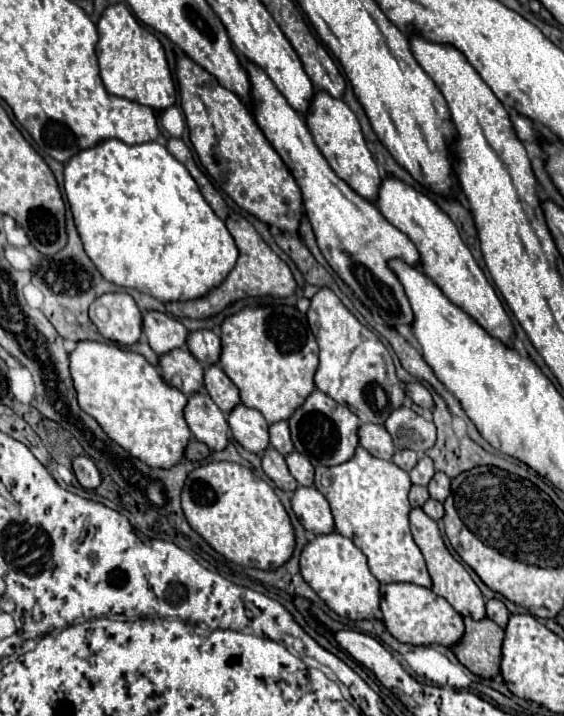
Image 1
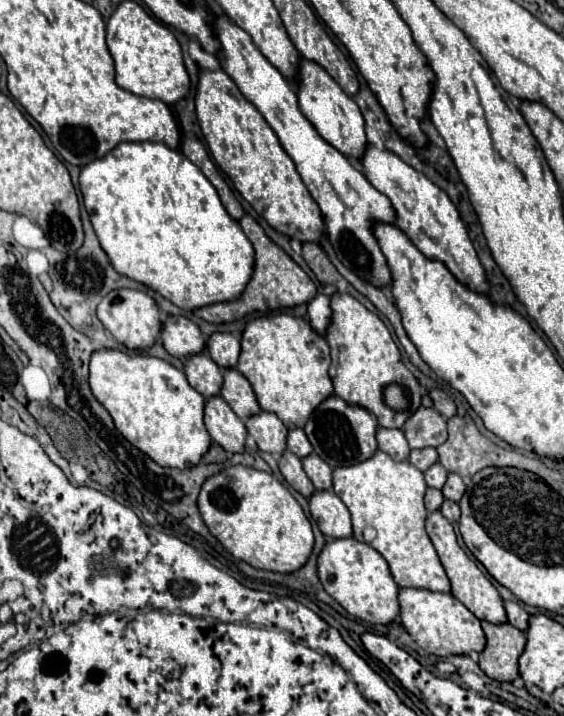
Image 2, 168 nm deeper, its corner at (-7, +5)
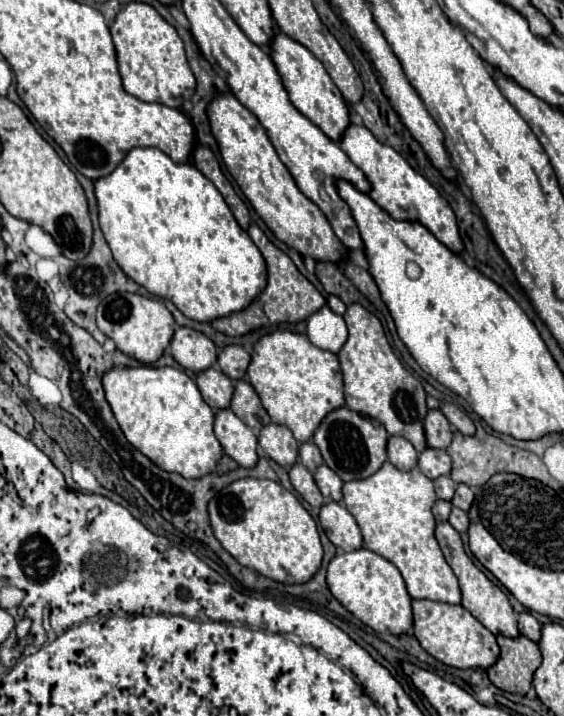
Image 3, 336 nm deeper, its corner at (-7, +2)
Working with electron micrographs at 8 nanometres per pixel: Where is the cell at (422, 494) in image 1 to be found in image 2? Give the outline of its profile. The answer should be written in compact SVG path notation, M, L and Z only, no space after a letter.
M428 489L426 491L426 509L428 509L428 513L438 511L442 507L442 503L444 503L442 491L436 491L436 489Z

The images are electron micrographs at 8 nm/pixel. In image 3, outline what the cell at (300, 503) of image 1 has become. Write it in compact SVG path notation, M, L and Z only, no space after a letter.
M328 502L320 508L320 524L328 536L328 540L350 552L350 550L358 550L362 546L362 534L360 534L360 528L354 520L354 516L344 508L340 506L338 502Z

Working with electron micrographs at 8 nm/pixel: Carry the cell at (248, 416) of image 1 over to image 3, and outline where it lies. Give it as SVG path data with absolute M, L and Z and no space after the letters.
M270 422L268 426L264 426L258 434L258 444L274 462L284 468L292 466L298 458L298 442L292 432L282 424Z

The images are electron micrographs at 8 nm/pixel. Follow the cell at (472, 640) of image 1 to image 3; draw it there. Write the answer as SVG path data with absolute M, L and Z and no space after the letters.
M496 636L496 640L500 646L500 656L486 670L490 682L504 692L526 694L532 686L532 674L542 662L538 644L526 636Z

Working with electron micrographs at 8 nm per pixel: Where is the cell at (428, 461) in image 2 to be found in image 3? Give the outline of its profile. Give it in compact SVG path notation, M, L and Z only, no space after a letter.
M426 448L418 456L418 470L424 476L428 476L430 480L434 480L434 478L438 478L442 474L450 474L450 466L452 466L452 460L444 450Z

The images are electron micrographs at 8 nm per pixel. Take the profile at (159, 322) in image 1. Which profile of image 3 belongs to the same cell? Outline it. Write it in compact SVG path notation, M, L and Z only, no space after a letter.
M180 326L172 336L170 352L182 368L202 372L216 362L218 348L202 332L188 326Z

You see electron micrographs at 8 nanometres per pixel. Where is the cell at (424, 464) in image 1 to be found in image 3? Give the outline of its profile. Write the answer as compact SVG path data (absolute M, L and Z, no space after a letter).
M440 476L440 478L434 480L436 496L442 498L442 500L452 500L452 496L454 496L454 488L456 488L456 482L454 482L450 476Z

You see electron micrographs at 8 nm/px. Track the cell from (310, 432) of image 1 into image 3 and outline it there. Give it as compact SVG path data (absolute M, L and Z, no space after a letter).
M342 406L332 410L316 428L312 442L318 446L324 464L332 468L344 482L360 480L374 474L386 462L386 430L376 420L360 416L350 408Z

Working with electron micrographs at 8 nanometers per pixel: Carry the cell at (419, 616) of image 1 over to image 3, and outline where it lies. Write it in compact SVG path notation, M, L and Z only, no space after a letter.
M412 600L412 616L414 616L414 636L420 646L454 668L488 668L498 658L498 644L490 630L486 630L466 608L460 604L444 604L434 600Z

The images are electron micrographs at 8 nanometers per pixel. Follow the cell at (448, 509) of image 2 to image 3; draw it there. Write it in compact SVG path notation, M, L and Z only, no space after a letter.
M452 508L452 512L450 512L450 516L448 516L448 522L452 524L452 528L454 530L458 530L458 532L466 532L468 530L468 516L466 516L466 512L462 512L460 508Z

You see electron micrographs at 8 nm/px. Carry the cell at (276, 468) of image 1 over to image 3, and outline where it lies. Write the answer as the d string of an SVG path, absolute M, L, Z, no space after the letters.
M296 462L296 464L288 470L288 474L290 474L290 482L292 482L294 490L296 490L310 506L320 508L322 502L324 502L324 498L322 498L318 486L316 486L316 482L314 482L314 476L306 470L306 466L300 464L300 462Z

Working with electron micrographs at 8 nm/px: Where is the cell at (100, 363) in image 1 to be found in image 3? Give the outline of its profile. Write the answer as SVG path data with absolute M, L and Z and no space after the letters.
M136 366L136 368L112 368L104 372L102 378L106 400L126 436L126 440L140 450L144 456L148 456L156 466L168 472L176 472L184 478L200 478L214 470L222 456L222 446L214 436L212 424L214 424L214 412L212 408L202 400L200 390L196 388L194 380L178 370L178 368L154 368L154 366Z

